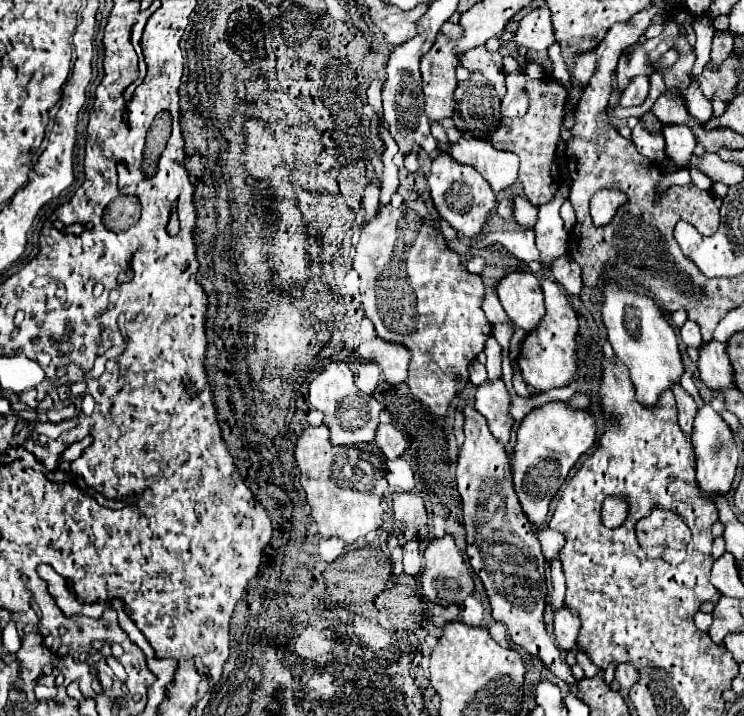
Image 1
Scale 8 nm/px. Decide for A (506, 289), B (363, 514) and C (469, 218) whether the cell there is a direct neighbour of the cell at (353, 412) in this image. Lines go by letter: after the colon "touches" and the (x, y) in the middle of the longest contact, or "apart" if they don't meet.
A: apart
B: touches (342, 445)
C: apart

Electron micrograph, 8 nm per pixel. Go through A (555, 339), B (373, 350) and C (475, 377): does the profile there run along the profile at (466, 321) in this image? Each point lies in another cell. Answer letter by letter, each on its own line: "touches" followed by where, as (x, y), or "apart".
A: apart
B: touches (403, 346)
C: touches (468, 369)

